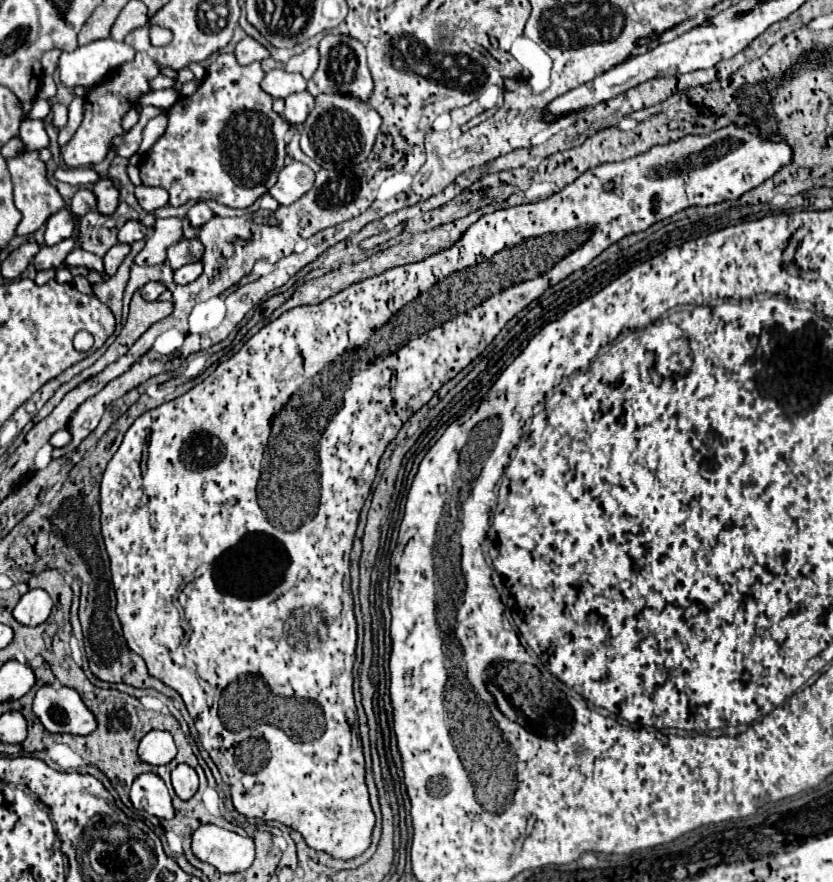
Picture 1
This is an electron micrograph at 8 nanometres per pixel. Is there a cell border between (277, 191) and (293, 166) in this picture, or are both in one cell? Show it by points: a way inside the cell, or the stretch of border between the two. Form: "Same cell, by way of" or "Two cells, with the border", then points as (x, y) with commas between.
Same cell, by way of (284, 196)

